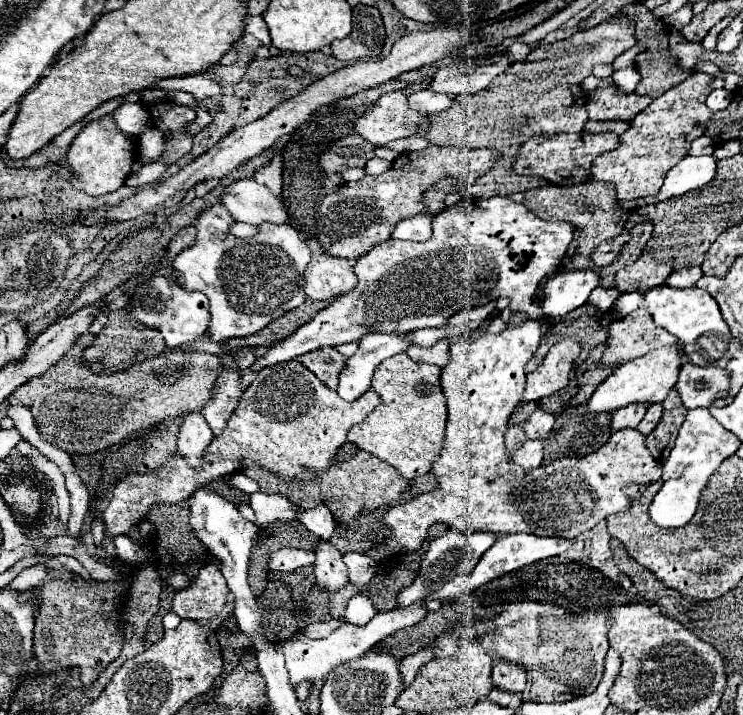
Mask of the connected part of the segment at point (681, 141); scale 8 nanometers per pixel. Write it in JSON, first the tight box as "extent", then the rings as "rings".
{"extent":[591,72,715,202],"rings":[[[695,72],[679,86],[655,98],[643,112],[639,112],[631,120],[631,128],[621,136],[621,146],[613,152],[605,152],[593,162],[591,180],[615,184],[617,198],[621,202],[657,194],[663,186],[667,170],[671,170],[671,166],[675,166],[679,158],[685,158],[689,154],[693,140],[703,136],[705,126],[713,116],[705,104],[705,98],[713,92],[711,82],[715,78],[715,74]]]}

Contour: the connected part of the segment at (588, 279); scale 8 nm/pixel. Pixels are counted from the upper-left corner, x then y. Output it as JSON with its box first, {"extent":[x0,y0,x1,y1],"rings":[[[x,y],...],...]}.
{"extent":[541,268,601,316],"rings":[[[555,268],[543,284],[541,308],[545,316],[565,316],[589,300],[589,294],[601,286],[595,270]]]}

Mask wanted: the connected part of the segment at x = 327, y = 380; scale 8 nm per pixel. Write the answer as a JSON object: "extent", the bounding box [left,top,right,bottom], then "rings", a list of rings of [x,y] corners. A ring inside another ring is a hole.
{"extent":[297,348,345,390],"rings":[[[319,348],[319,350],[313,350],[313,352],[307,352],[303,356],[297,358],[307,370],[311,370],[327,388],[335,390],[337,388],[337,378],[339,378],[339,372],[341,368],[345,366],[345,356],[339,354],[337,350],[333,348]]]}

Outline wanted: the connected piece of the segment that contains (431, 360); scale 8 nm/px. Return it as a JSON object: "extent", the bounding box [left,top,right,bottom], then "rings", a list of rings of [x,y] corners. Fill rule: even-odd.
{"extent":[407,340,449,368],"rings":[[[439,340],[435,346],[431,348],[421,348],[421,346],[411,346],[407,350],[407,354],[415,360],[415,362],[427,362],[427,364],[435,364],[439,368],[447,366],[449,362],[449,340]]]}

